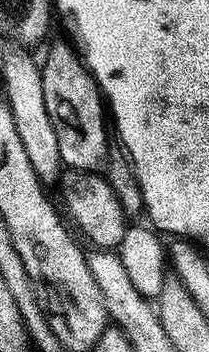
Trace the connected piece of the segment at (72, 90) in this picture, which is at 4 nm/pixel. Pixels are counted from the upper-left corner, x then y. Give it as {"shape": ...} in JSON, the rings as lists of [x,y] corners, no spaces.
{"shape":[[[57,43],[50,49],[49,56],[43,59],[43,101],[47,101],[51,125],[55,125],[55,133],[59,137],[62,164],[77,173],[97,173],[109,159],[111,127],[107,122],[107,104],[93,74],[85,68],[85,60],[80,54],[70,51]]]}

